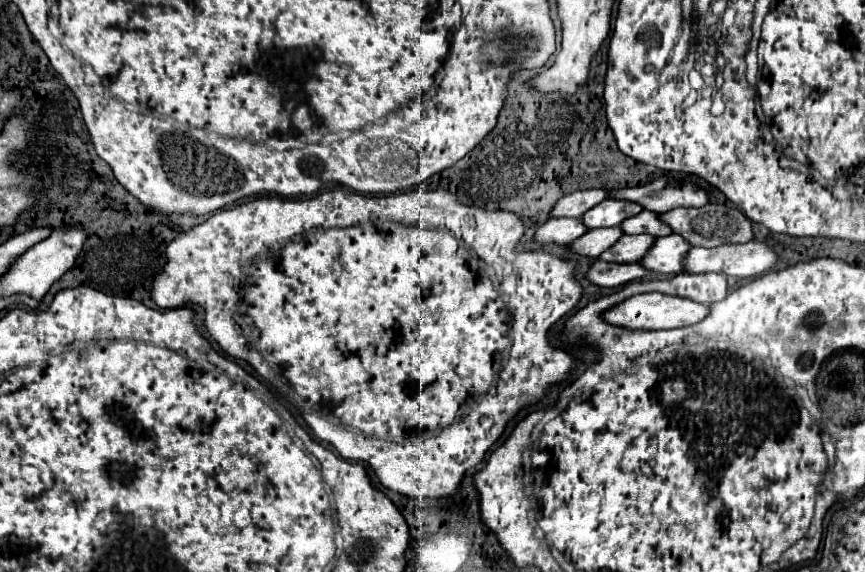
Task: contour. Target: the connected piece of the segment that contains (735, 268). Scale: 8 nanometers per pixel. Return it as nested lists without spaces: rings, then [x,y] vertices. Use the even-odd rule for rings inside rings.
[[[764,243],[720,245],[714,249],[692,247],[686,257],[686,273],[722,273],[738,279],[760,277],[776,267],[778,255]]]

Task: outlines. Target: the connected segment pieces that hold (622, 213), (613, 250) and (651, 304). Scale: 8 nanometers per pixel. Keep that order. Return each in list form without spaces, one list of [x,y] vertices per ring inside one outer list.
[[[604,199],[600,205],[592,207],[590,211],[584,213],[582,223],[588,229],[596,229],[596,227],[614,227],[620,225],[624,219],[638,215],[640,211],[644,211],[642,205],[636,205],[632,201],[612,201],[612,199]]]
[[[640,233],[640,235],[624,235],[616,245],[612,245],[608,251],[600,255],[602,261],[612,261],[612,263],[636,263],[648,249],[652,249],[652,241],[656,241],[656,235]]]
[[[644,293],[612,307],[604,317],[608,323],[620,325],[626,329],[672,329],[672,327],[688,327],[688,325],[700,323],[708,313],[710,309],[706,305],[686,297],[672,297],[664,293]]]

